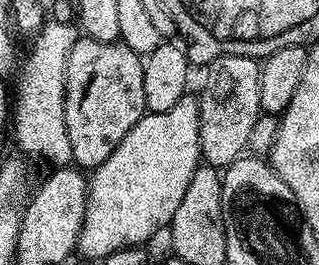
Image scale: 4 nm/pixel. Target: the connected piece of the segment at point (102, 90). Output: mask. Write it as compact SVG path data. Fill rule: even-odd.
M81 35L65 64L63 115L71 143L72 164L85 171L99 168L115 147L139 123L147 110L143 99L143 59L120 41L99 43Z

